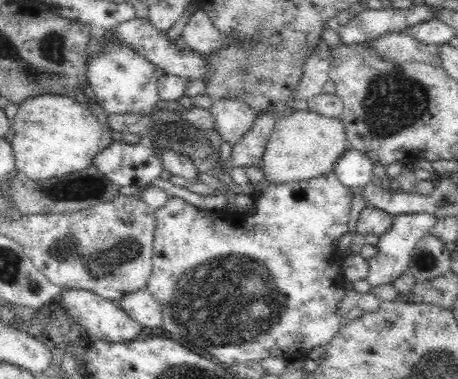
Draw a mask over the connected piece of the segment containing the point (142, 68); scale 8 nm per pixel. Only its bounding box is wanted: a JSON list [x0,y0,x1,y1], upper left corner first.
[87,38,159,115]

